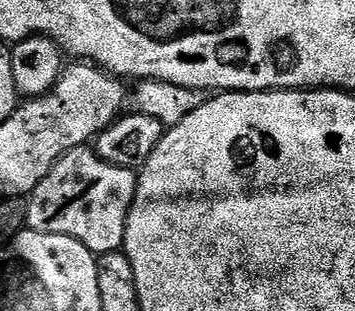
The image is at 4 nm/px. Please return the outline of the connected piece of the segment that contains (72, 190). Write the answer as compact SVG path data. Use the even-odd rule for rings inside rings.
M83 146L68 150L48 170L44 179L35 186L25 201L25 227L31 232L47 232L48 234L64 234L79 240L88 250L95 254L117 252L126 243L126 227L128 214L132 210L132 202L138 189L138 172L133 168L116 166L104 158L100 158L93 147Z

